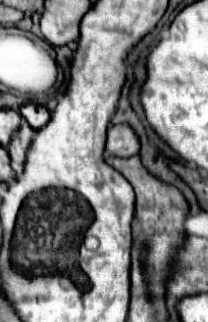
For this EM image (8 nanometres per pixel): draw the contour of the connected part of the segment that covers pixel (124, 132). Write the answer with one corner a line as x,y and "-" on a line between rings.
112,125
108,129
106,151
114,157
132,157
140,151
140,141
128,125

